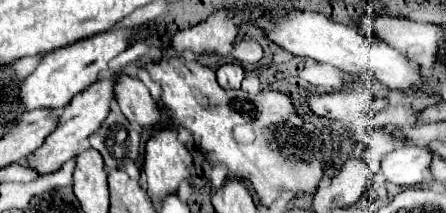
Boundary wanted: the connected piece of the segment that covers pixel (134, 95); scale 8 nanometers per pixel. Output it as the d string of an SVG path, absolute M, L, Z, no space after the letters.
M120 73L120 79L114 79L114 99L132 125L154 127L160 121L160 109L138 77Z

